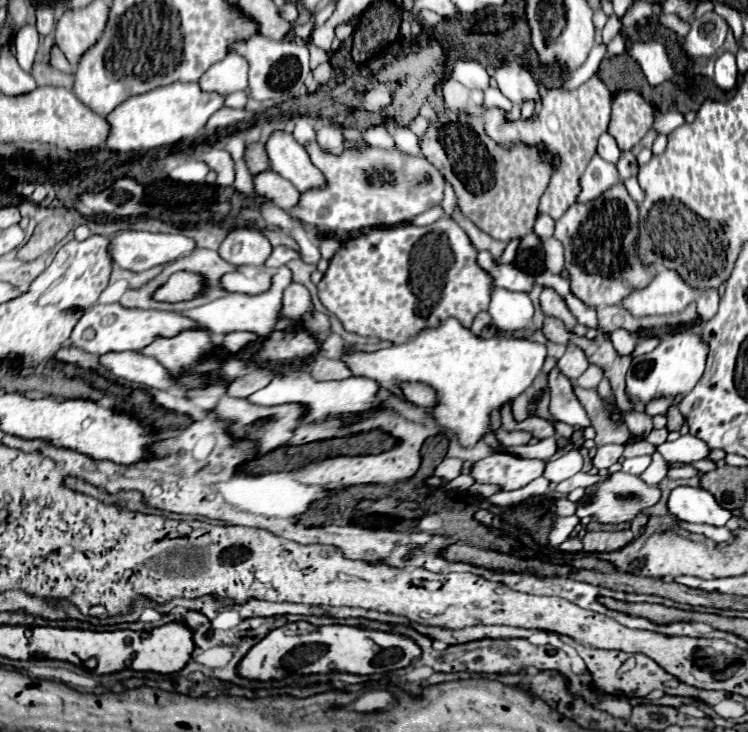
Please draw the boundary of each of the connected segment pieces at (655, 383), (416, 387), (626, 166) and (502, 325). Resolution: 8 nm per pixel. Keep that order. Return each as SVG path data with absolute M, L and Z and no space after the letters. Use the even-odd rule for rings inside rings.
M688 329L660 335L660 343L656 345L654 351L632 359L630 369L626 373L628 399L642 401L646 405L660 397L674 399L676 395L686 395L700 381L706 365L706 355L708 355L708 345L700 339L700 335Z
M404 383L404 399L412 401L418 407L434 407L436 405L436 391L422 383Z
M622 153L622 157L616 163L616 167L618 167L618 173L620 173L622 179L638 173L638 167L636 167L636 161L634 161L634 155L632 153Z
M494 289L488 313L492 317L492 323L500 331L518 331L530 323L534 315L534 305L528 293Z

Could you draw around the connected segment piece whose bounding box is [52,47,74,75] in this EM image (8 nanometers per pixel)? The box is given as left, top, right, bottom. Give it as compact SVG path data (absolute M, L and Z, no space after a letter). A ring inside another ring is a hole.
M58 47L52 49L52 67L58 71L64 71L64 73L70 73L70 75L74 73L74 67L68 63L68 59L64 57L64 53Z

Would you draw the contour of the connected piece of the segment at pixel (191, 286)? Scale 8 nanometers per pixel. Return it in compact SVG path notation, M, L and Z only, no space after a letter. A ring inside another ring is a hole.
M174 273L168 283L156 291L158 301L182 301L192 299L198 291L202 291L202 277L196 273Z

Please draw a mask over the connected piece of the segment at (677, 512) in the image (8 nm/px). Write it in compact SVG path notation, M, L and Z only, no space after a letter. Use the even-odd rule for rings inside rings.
M676 487L670 493L668 509L674 517L690 523L708 523L714 527L722 527L728 523L732 513L724 509L712 493L700 487Z

